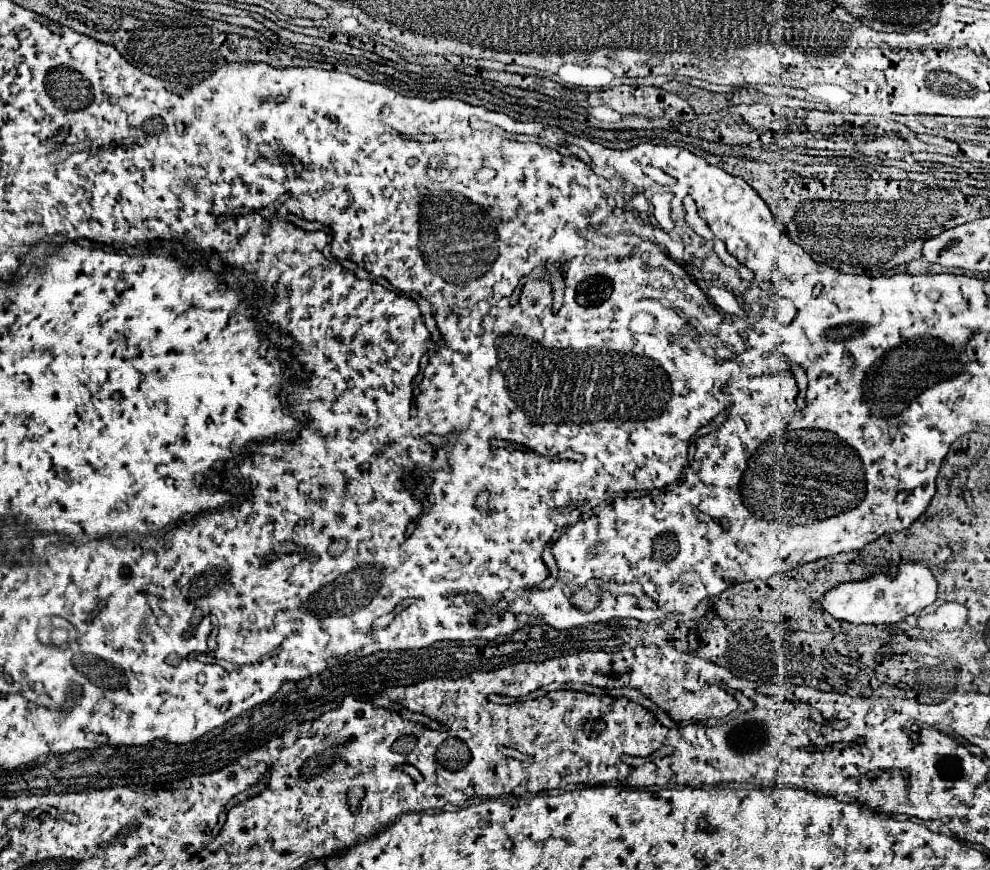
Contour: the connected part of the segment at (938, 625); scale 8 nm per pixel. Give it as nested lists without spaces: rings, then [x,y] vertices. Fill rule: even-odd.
[[[944,603],[934,613],[920,615],[918,627],[932,629],[932,631],[954,631],[962,629],[968,619],[968,609],[958,603]]]

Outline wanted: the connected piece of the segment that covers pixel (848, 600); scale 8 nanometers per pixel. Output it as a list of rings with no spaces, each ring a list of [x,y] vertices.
[[[904,563],[898,567],[896,575],[876,573],[872,579],[848,581],[832,587],[824,599],[822,607],[840,621],[848,623],[898,623],[910,615],[920,613],[924,607],[936,601],[936,579],[926,565],[920,563]]]

